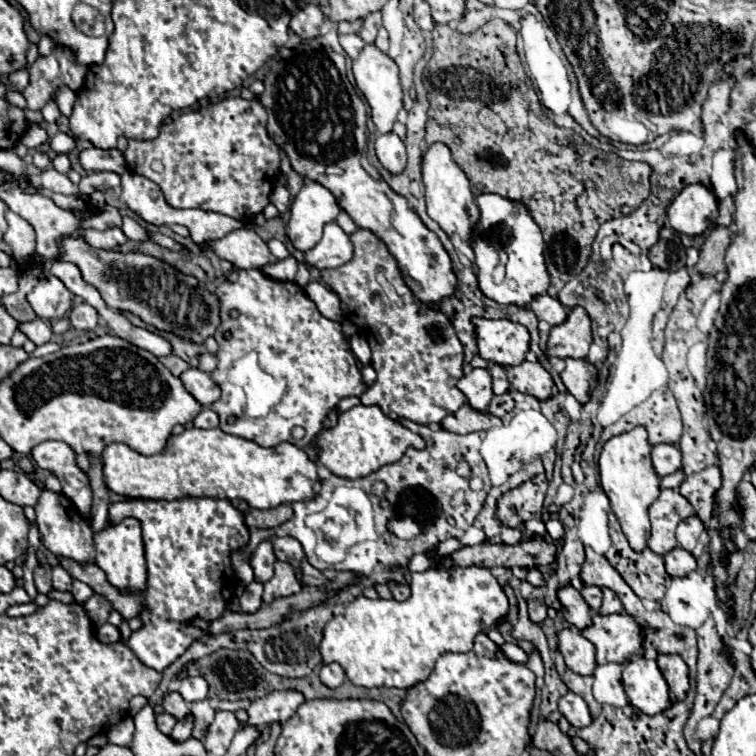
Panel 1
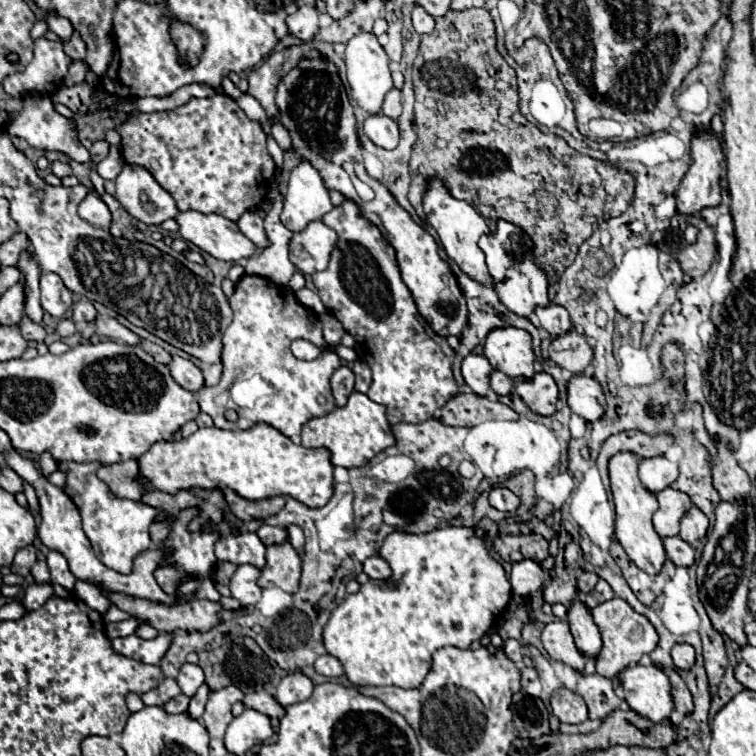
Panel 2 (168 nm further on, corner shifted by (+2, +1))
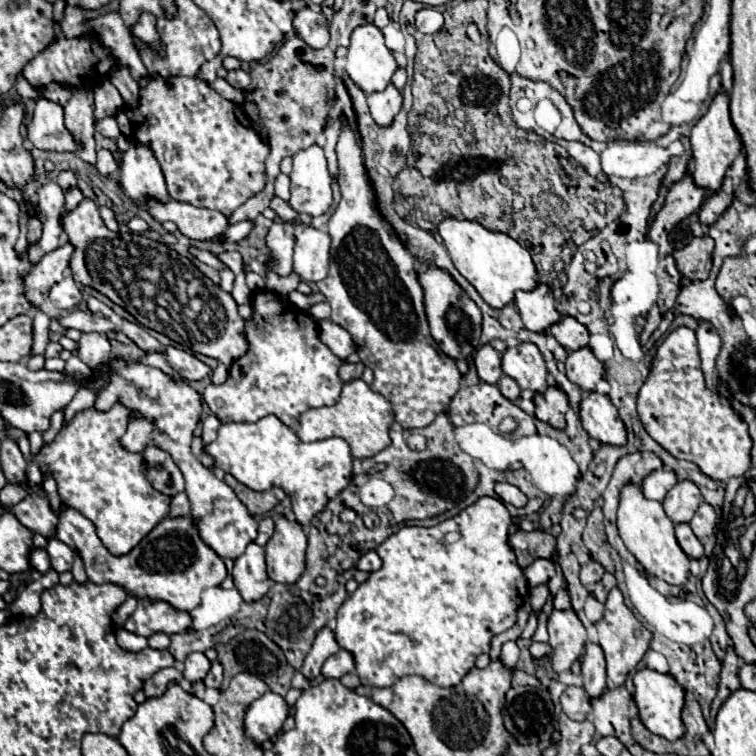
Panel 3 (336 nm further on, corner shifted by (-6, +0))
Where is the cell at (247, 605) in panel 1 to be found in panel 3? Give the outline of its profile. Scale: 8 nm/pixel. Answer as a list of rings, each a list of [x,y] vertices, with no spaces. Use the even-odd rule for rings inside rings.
[[[256,542],[248,544],[244,554],[234,560],[232,578],[246,602],[260,600],[270,590],[270,584],[272,584],[266,574],[264,548],[258,546]]]

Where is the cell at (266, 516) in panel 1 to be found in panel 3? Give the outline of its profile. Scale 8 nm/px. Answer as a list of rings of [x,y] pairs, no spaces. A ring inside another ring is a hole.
[[[224,474],[224,482],[236,492],[236,496],[242,500],[242,504],[248,508],[248,512],[252,516],[268,512],[270,508],[274,508],[286,496],[284,490],[282,488],[276,488],[276,486],[272,486],[270,490],[264,490],[264,492],[250,490],[248,486],[240,484],[234,476],[228,476],[228,474]]]

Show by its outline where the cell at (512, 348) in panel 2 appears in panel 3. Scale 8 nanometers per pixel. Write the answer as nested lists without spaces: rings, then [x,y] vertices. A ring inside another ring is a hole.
[[[534,344],[508,348],[502,354],[502,370],[506,376],[514,378],[522,390],[544,392],[548,388],[546,362]]]

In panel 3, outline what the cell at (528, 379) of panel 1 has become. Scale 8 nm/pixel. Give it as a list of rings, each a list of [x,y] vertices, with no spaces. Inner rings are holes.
[[[548,388],[546,392],[536,394],[534,404],[536,404],[538,420],[550,424],[552,428],[560,428],[560,430],[566,428],[564,414],[570,410],[570,404],[560,388]]]

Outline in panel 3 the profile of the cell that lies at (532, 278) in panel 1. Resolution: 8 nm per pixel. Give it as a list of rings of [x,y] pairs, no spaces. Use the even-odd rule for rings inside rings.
[[[538,284],[532,292],[516,292],[516,306],[524,326],[532,332],[544,332],[560,320],[552,290],[546,284]]]

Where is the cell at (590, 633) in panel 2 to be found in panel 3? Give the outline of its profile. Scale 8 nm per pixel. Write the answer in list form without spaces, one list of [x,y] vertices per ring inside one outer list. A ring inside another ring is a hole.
[[[586,644],[584,662],[582,662],[582,680],[584,680],[584,690],[592,700],[600,698],[608,686],[604,652],[598,644]]]

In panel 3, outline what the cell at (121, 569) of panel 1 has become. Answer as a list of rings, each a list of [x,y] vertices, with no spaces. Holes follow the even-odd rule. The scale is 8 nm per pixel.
[[[114,404],[108,412],[96,408],[82,410],[34,456],[42,476],[50,474],[56,480],[62,504],[92,520],[104,546],[114,556],[128,554],[164,516],[168,516],[172,500],[158,492],[146,478],[144,456],[128,452],[120,444],[130,418],[132,412],[124,408],[124,404]]]

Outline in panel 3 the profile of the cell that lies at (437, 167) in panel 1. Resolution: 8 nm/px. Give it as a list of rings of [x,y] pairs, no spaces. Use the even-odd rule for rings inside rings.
[[[446,218],[438,224],[438,232],[448,248],[448,254],[456,266],[456,270],[478,290],[486,304],[492,308],[504,308],[514,302],[514,294],[518,290],[530,292],[538,284],[538,270],[532,262],[528,248],[520,246],[514,238],[490,232],[478,222]]]

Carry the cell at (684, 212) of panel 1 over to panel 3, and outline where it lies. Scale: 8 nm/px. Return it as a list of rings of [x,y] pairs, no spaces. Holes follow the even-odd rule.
[[[722,88],[712,98],[708,112],[692,128],[690,140],[692,140],[692,154],[694,154],[694,172],[692,172],[694,182],[698,186],[704,186],[710,192],[716,192],[722,184],[726,170],[730,168],[734,158],[740,154],[740,146],[742,146],[740,136],[738,136],[738,132],[730,120],[730,98]]]

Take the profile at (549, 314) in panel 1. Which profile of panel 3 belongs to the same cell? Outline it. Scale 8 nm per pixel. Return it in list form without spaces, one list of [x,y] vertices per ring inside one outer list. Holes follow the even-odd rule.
[[[564,316],[558,324],[552,324],[550,332],[568,352],[586,348],[590,342],[588,328],[584,328],[584,324],[580,324],[576,318],[570,318],[570,316]]]

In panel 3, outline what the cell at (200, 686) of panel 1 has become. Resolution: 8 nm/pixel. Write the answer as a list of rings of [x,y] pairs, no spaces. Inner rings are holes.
[[[192,652],[190,656],[186,656],[184,660],[184,678],[188,682],[196,682],[196,680],[204,680],[204,676],[210,670],[210,660],[202,654],[202,652]]]

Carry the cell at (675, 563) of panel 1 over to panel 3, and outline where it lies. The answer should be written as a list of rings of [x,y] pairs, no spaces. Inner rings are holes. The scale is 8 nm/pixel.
[[[678,524],[676,526],[676,538],[682,546],[682,550],[690,556],[690,558],[700,558],[704,554],[704,546],[700,544],[700,540],[696,538],[696,534],[692,532],[690,524]]]

